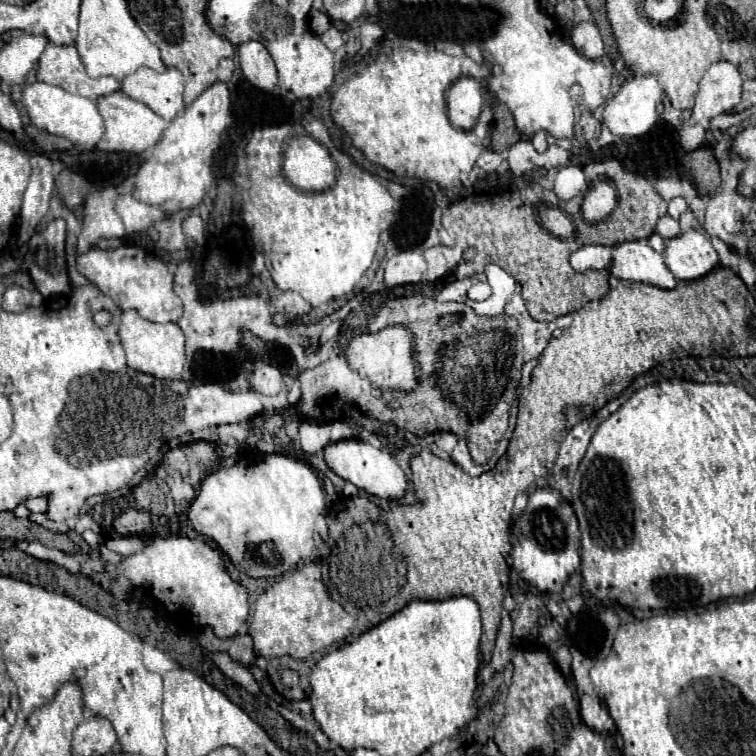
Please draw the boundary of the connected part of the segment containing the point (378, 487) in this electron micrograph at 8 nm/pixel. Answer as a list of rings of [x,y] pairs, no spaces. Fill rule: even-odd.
[[[344,439],[338,443],[330,443],[326,447],[326,463],[328,467],[340,475],[344,481],[354,483],[358,489],[364,489],[370,495],[380,499],[400,499],[408,489],[408,479],[400,469],[396,457],[384,449],[376,449],[360,439]]]

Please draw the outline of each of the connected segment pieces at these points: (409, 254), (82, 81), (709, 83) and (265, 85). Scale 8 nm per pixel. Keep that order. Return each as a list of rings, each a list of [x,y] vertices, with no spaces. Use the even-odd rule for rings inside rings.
[[[400,251],[386,261],[384,279],[388,287],[418,283],[422,273],[426,271],[426,261],[416,251]]]
[[[48,45],[44,49],[44,55],[40,55],[36,79],[50,85],[58,85],[70,93],[88,99],[98,99],[102,95],[120,89],[120,83],[114,77],[100,77],[100,79],[88,77],[74,45],[70,47]]]
[[[720,61],[716,67],[710,67],[706,75],[700,81],[700,95],[708,95],[712,103],[720,105],[720,113],[732,109],[742,95],[742,83],[744,79],[740,77],[738,69],[728,63]]]
[[[246,41],[238,45],[238,59],[244,77],[258,89],[274,92],[277,88],[278,77],[272,57],[266,47],[258,41]]]

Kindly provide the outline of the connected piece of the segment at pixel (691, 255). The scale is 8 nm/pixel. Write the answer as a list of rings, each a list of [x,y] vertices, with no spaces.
[[[694,229],[674,239],[668,239],[664,259],[674,277],[684,281],[700,279],[720,265],[718,253],[712,247],[710,237]]]

